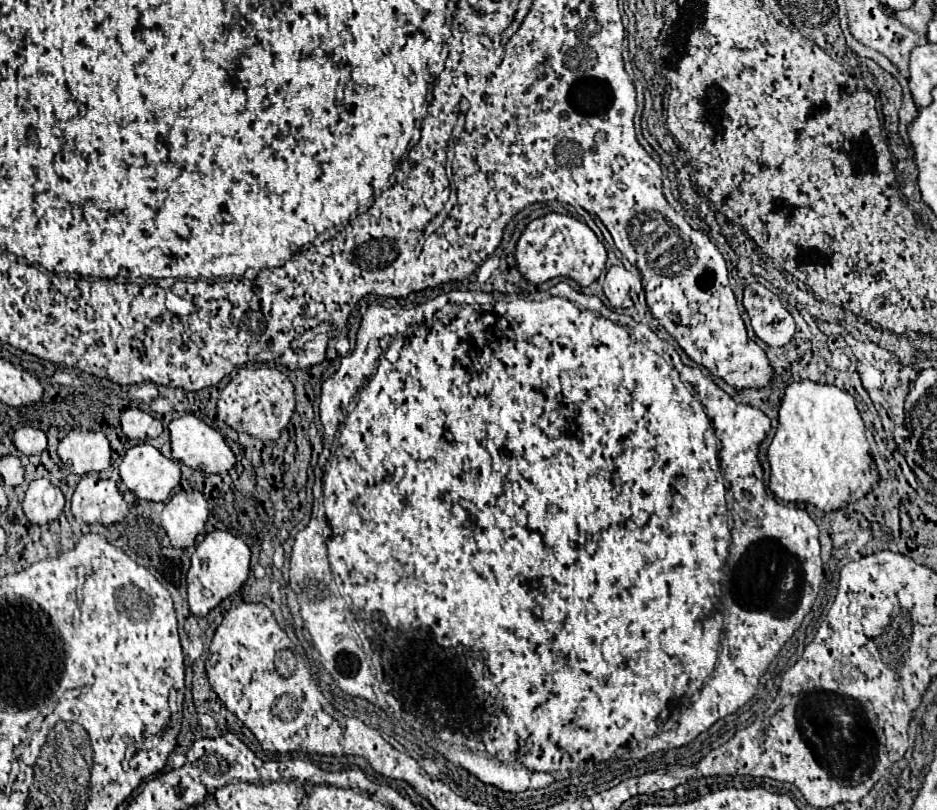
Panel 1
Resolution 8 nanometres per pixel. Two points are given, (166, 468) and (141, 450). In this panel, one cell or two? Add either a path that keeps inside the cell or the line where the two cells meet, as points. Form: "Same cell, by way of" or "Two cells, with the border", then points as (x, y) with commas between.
Same cell, by way of (153, 460)

